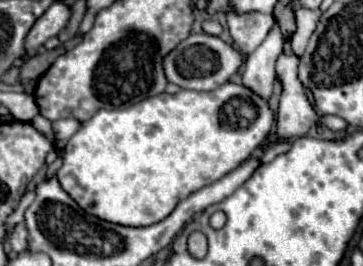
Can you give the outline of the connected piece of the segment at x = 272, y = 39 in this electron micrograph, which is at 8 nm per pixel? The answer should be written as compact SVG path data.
M277 19L273 23L273 29L265 37L265 41L249 53L245 73L243 73L243 85L253 89L257 95L269 99L275 83L275 61L283 53L283 35L277 25Z

